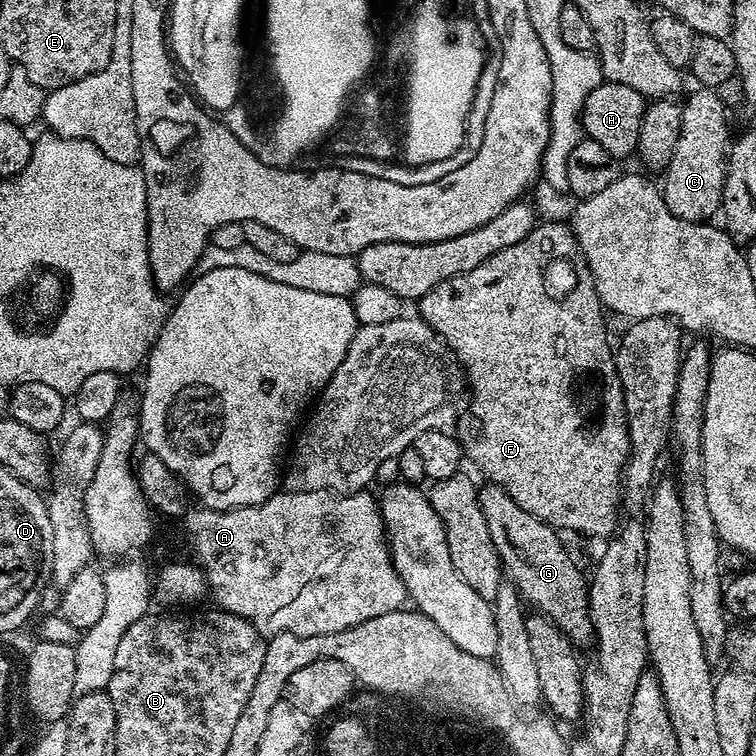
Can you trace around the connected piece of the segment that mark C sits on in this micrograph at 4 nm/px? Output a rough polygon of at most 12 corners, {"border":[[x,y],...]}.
{"border":[[699,87],[662,194],[675,217],[713,219],[727,176],[727,105]]}

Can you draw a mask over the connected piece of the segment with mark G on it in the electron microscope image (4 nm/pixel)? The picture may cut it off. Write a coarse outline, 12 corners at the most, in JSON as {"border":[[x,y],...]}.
{"border":[[497,484],[478,494],[521,599],[573,645],[595,632],[588,582],[554,528]]}

